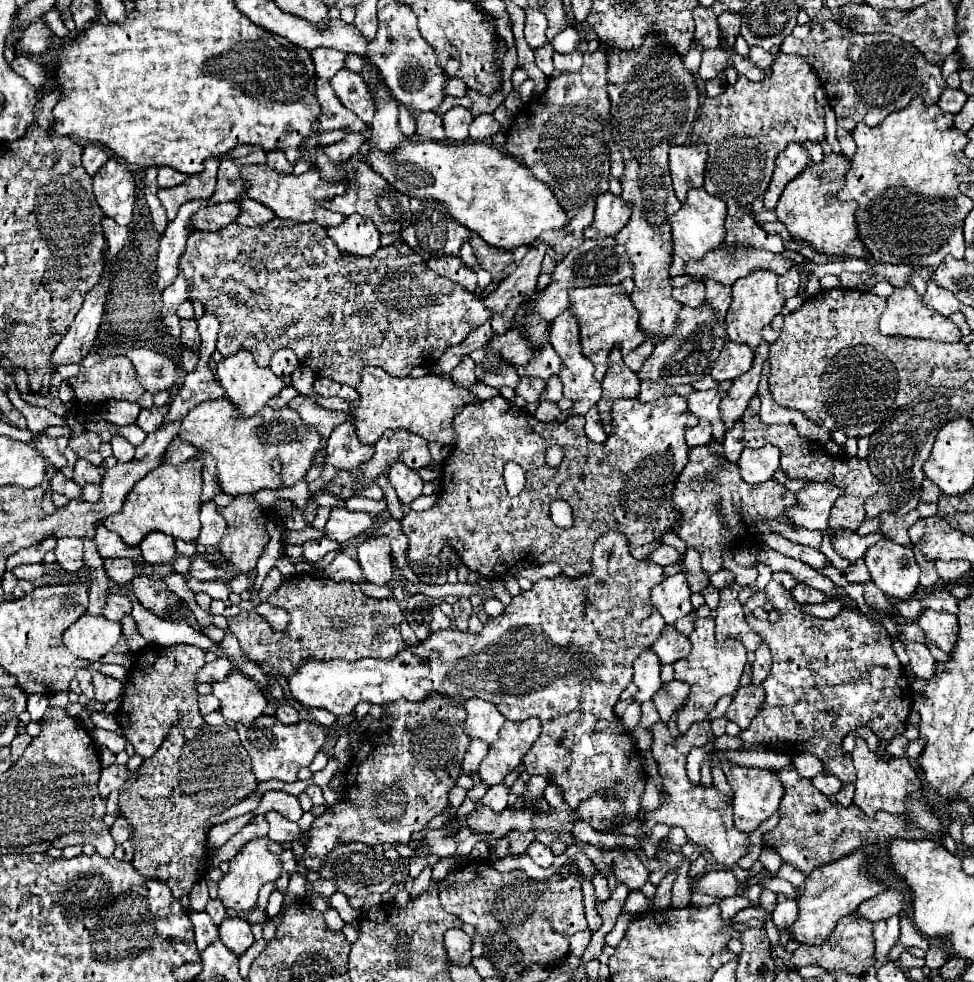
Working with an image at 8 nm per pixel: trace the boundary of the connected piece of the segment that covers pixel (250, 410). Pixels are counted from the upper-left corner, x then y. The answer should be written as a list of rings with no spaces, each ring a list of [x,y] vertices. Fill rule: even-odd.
[[[240,350],[240,352],[224,358],[216,368],[216,378],[218,378],[220,386],[226,390],[226,398],[238,410],[238,418],[248,418],[248,416],[256,414],[284,386],[284,382],[270,368],[260,368],[248,350]]]

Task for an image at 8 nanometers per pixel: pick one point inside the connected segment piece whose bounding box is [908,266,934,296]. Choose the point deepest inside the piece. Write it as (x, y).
(920, 277)

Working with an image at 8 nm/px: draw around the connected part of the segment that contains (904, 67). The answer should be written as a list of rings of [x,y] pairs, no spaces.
[[[834,20],[816,22],[804,40],[788,36],[782,42],[782,52],[802,56],[816,70],[828,104],[836,112],[838,140],[848,158],[856,150],[852,130],[858,122],[876,126],[888,114],[906,108],[912,98],[922,98],[924,104],[936,104],[946,88],[940,68],[928,64],[920,52],[898,54],[894,34],[856,34],[840,28]]]

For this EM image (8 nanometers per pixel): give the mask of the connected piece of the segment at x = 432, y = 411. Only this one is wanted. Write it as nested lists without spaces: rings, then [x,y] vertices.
[[[366,366],[360,374],[362,378],[356,386],[360,398],[350,404],[350,410],[356,434],[364,444],[376,444],[388,428],[404,428],[426,438],[428,442],[452,444],[454,412],[466,404],[480,404],[476,396],[472,396],[466,388],[458,388],[450,378],[432,374],[426,374],[422,378],[396,378],[376,366]]]

